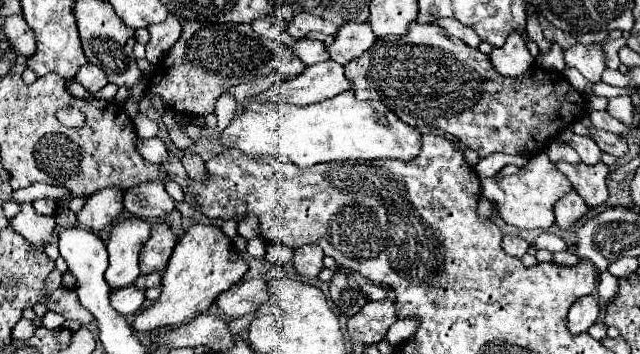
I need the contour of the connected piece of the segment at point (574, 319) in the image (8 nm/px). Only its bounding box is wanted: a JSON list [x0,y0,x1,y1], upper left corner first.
[568,295,598,335]

